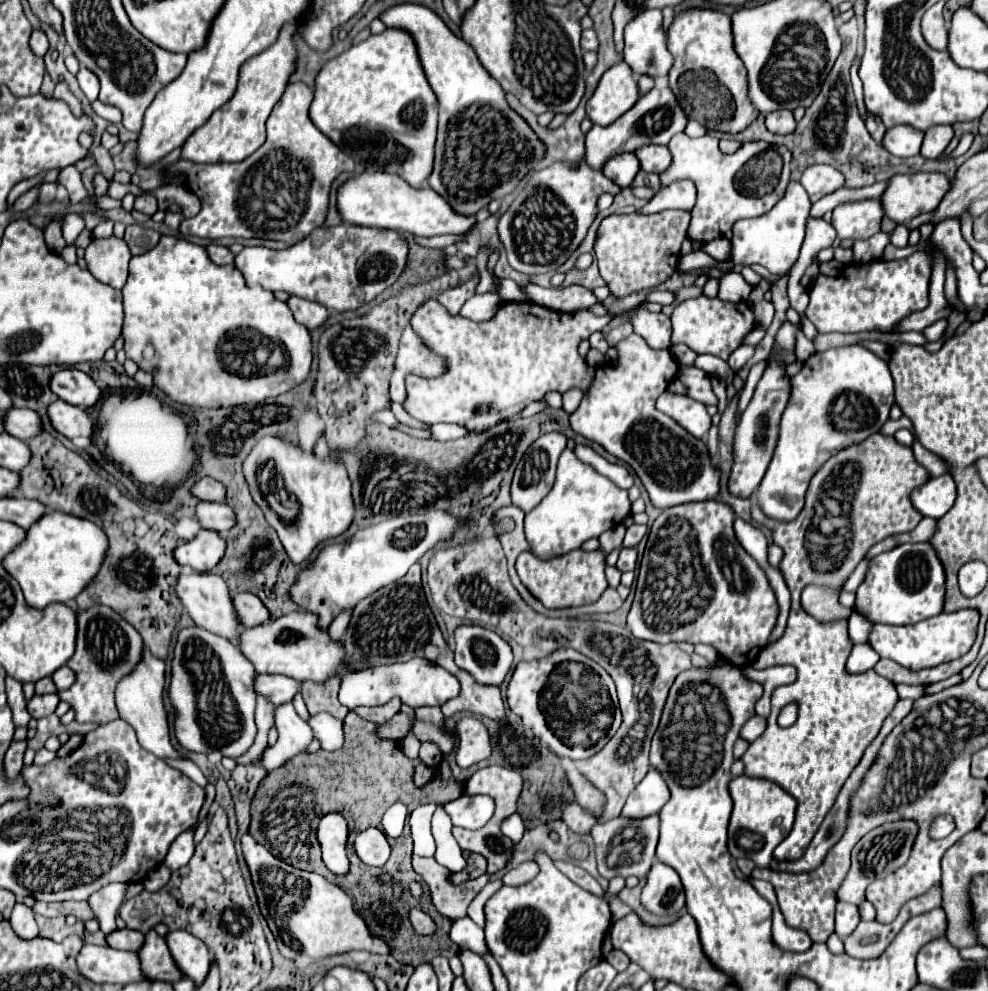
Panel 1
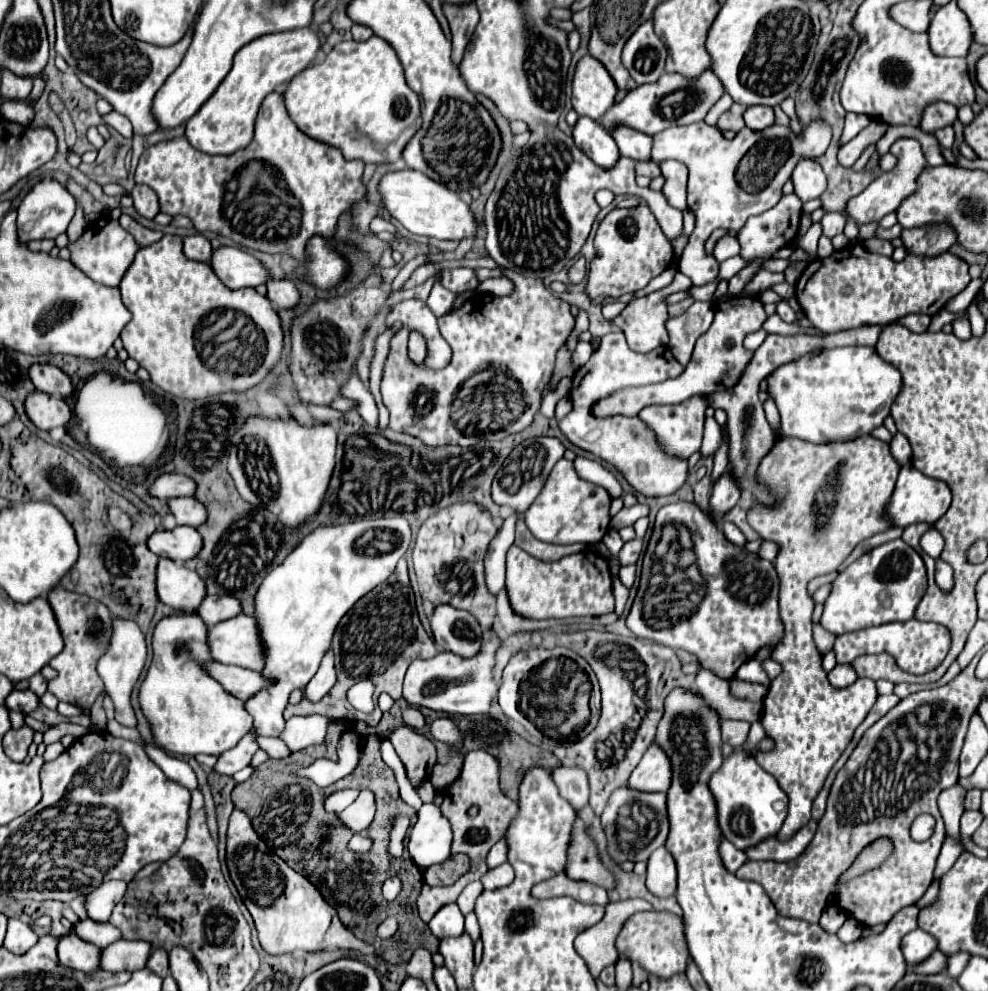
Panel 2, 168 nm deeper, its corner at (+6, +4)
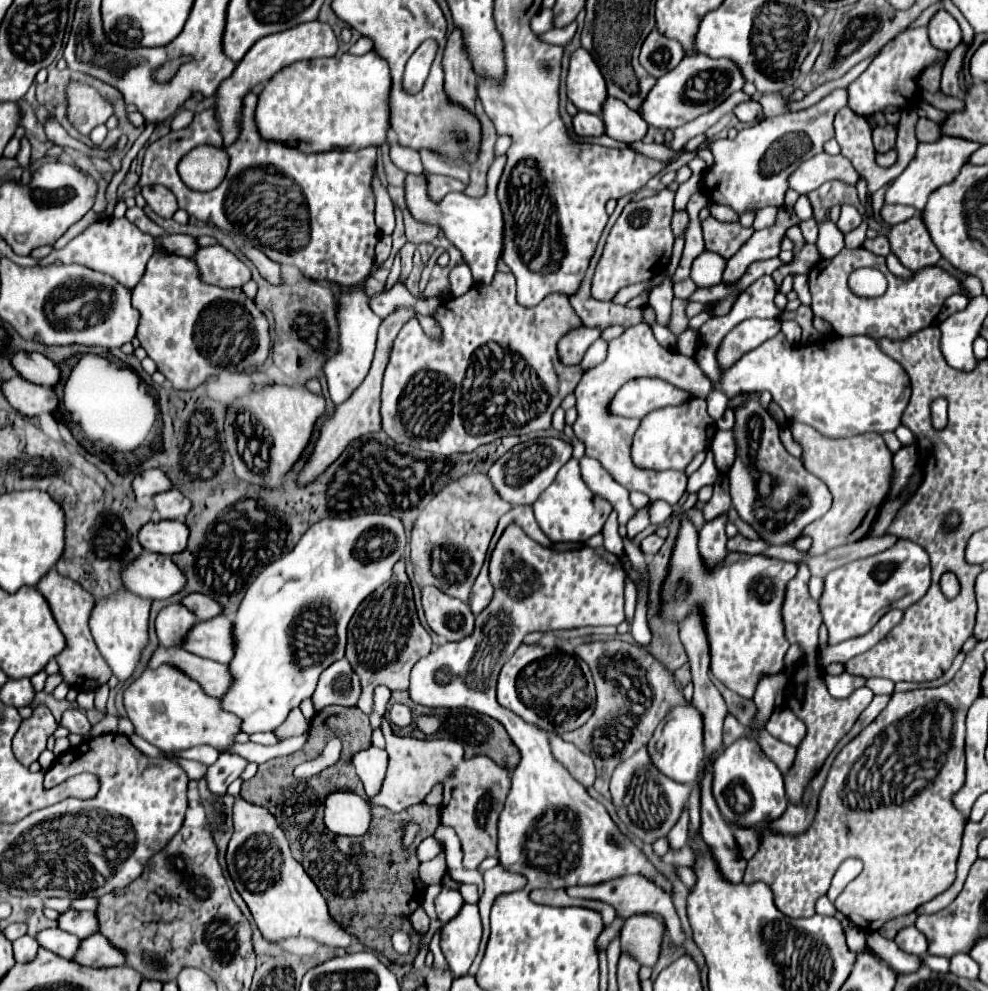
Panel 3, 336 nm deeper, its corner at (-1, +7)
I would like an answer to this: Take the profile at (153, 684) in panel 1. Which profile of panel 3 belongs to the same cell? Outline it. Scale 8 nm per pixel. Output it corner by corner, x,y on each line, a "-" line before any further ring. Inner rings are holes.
119,588
111,596
97,600
95,606
93,606
93,612
91,612
91,618
89,618
91,634
95,638
99,652
105,656
107,664
111,666
113,674
119,680
127,680
133,674
133,670
135,670
135,666
141,658
141,650
147,644
147,638
149,638
147,636
149,606
151,606
149,598
141,598
127,588
123,588
123,590

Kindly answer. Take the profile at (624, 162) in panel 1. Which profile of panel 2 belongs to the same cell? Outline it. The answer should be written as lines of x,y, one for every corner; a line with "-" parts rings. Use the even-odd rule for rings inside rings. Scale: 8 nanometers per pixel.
580,117
574,125
574,141
578,149
582,149
602,169
612,169
620,159
620,151
612,135
588,117

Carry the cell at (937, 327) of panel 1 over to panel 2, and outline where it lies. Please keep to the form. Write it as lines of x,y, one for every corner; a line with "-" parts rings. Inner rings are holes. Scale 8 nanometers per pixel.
966,315
966,317
958,317
958,319
952,323
952,327
954,327
954,333
956,333
956,337
960,337
960,339
968,339
968,337
972,335
972,331
970,331
970,321
968,321
968,315

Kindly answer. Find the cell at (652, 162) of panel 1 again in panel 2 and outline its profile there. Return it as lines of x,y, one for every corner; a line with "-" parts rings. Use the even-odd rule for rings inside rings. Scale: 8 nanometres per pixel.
622,127
622,129
614,129
612,137
620,149
620,155
630,157
634,161
650,161
652,159
652,155
650,155
652,153
652,137
650,135

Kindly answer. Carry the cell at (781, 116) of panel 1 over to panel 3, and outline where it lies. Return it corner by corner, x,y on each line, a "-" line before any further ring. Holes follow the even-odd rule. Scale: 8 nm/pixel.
755,100
737,104
733,112
735,112
735,116
737,116
741,122
749,122
749,124
753,124
753,122
763,120
763,110
761,110
761,106
759,106

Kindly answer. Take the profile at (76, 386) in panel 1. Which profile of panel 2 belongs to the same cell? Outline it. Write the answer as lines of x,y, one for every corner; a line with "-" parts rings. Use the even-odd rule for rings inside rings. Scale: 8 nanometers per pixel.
32,365
30,367
30,379
34,381
38,391
44,391
48,395
56,395
56,397
72,397
74,395
74,383
70,381
70,377
54,367
54,365

